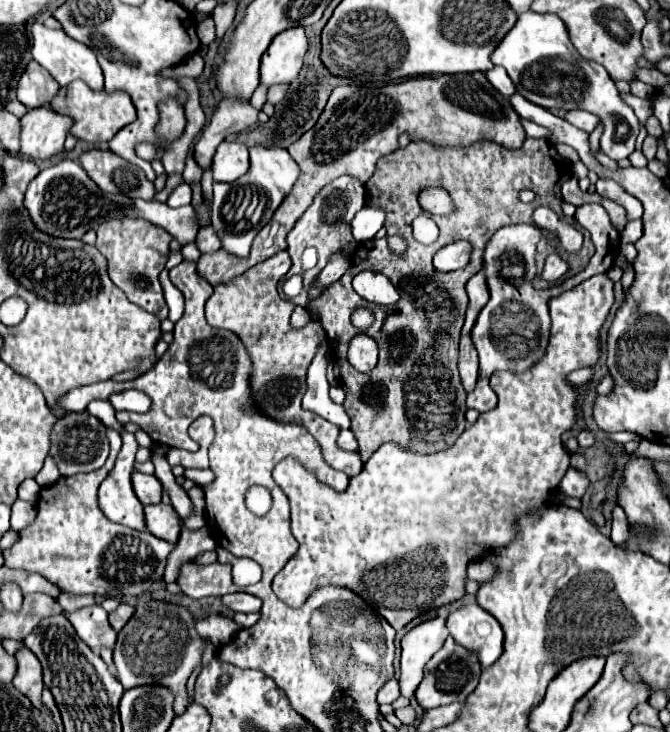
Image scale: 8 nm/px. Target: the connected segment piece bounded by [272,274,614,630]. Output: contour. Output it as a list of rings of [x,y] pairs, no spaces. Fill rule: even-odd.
[[[596,274],[590,280],[578,284],[578,288],[572,288],[572,290],[560,294],[558,298],[552,298],[550,304],[548,304],[550,306],[550,316],[552,316],[550,342],[548,342],[546,354],[542,356],[540,364],[536,364],[534,368],[528,368],[524,372],[498,370],[496,374],[492,374],[490,386],[492,386],[492,390],[496,394],[500,394],[500,404],[494,410],[480,414],[478,420],[474,424],[470,424],[450,448],[434,452],[434,454],[416,454],[412,450],[402,450],[402,446],[398,446],[396,442],[386,442],[370,456],[370,460],[362,466],[362,472],[358,476],[350,478],[350,484],[348,484],[348,488],[344,492],[336,492],[330,486],[322,484],[316,478],[316,474],[312,470],[308,470],[302,462],[296,462],[296,458],[280,460],[276,464],[276,468],[274,468],[274,472],[272,472],[272,478],[284,490],[284,494],[290,500],[290,506],[292,506],[292,534],[300,542],[300,550],[288,560],[288,564],[273,579],[272,590],[277,597],[290,608],[300,608],[306,602],[306,598],[314,590],[318,590],[320,586],[344,586],[344,588],[352,590],[354,594],[364,596],[368,606],[372,606],[372,610],[382,614],[394,626],[394,630],[402,630],[410,620],[414,620],[418,614],[422,614],[422,612],[426,612],[430,608],[436,608],[436,606],[442,606],[442,604],[448,604],[448,602],[454,602],[454,600],[462,598],[464,596],[466,566],[472,560],[478,560],[480,556],[484,556],[488,550],[492,550],[496,546],[506,546],[516,534],[516,526],[512,526],[512,522],[516,522],[518,514],[534,510],[536,506],[546,504],[546,494],[554,492],[558,488],[560,480],[564,478],[564,474],[566,474],[566,470],[570,466],[570,456],[562,448],[562,438],[560,436],[566,430],[570,430],[574,420],[576,420],[576,410],[574,410],[576,394],[574,394],[572,386],[566,384],[564,378],[566,378],[568,372],[578,370],[578,368],[594,366],[594,362],[598,360],[598,332],[600,332],[600,328],[602,328],[602,324],[604,324],[604,320],[606,320],[606,316],[610,312],[610,306],[614,304],[612,288],[614,288],[614,282],[606,274]]]

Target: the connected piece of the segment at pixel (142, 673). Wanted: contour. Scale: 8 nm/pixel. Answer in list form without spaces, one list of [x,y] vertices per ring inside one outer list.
[[[140,602],[136,614],[118,632],[118,642],[114,646],[114,664],[118,670],[118,680],[122,686],[134,688],[144,684],[162,684],[174,692],[174,712],[182,714],[188,704],[186,682],[200,662],[204,648],[204,638],[198,636],[194,628],[194,618],[186,608],[168,602]]]

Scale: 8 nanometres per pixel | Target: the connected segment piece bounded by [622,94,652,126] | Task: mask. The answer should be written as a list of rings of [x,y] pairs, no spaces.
[[[622,94],[622,98],[624,98],[624,102],[626,102],[628,106],[634,108],[634,112],[636,112],[638,120],[642,122],[642,126],[646,126],[648,116],[652,116],[652,102],[644,102],[644,100],[640,100],[640,98],[636,98],[636,96],[630,96],[630,94],[628,94],[628,96]]]

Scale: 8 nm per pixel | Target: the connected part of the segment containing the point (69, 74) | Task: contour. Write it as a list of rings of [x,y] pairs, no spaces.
[[[36,22],[32,26],[32,56],[40,66],[44,66],[54,76],[54,80],[60,86],[66,86],[72,80],[80,78],[92,90],[102,90],[104,88],[104,74],[102,74],[102,68],[96,60],[96,54],[86,44],[72,40],[68,34],[64,34],[64,30],[50,30],[44,24]]]

